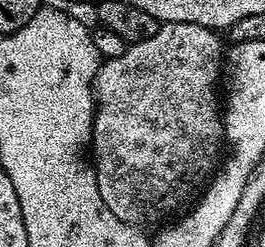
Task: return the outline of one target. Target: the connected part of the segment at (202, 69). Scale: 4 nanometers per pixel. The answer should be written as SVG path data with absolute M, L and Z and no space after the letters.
M170 21L161 24L153 38L133 44L121 61L109 65L107 62L98 75L98 93L104 96L108 108L104 121L109 133L104 137L100 162L94 165L94 172L108 206L127 225L158 224L179 205L191 202L213 180L221 164L226 138L222 97L216 94L216 88L222 85L222 49L220 53L220 41L216 37L219 37L217 30L198 23Z

